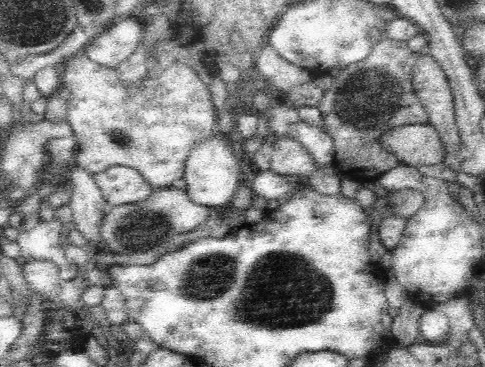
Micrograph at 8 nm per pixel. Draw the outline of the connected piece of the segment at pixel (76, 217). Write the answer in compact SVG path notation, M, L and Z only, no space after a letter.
M75 169L71 175L71 183L73 191L69 207L73 209L73 223L89 243L99 245L97 243L101 239L99 231L109 211L107 199L95 181L95 175L89 171Z

